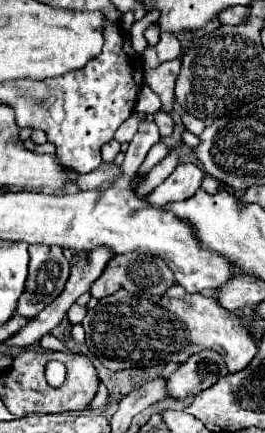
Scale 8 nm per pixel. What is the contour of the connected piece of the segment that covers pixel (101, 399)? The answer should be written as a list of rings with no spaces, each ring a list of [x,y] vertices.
[[[100,383],[100,389],[98,389],[98,393],[96,393],[96,397],[92,399],[92,403],[86,407],[86,409],[102,409],[106,403],[110,401],[110,397],[108,397],[108,391],[106,391],[106,387]]]

